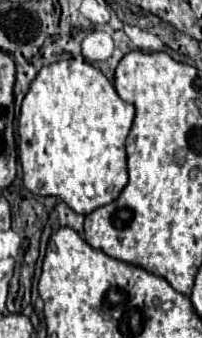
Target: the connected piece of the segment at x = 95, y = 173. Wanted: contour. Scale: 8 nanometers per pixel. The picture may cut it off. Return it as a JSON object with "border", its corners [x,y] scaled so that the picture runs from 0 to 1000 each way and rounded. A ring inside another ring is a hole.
{"border":[[[347,172],[218,195],[158,237],[89,349],[89,467],[119,503],[119,550],[188,580],[307,586],[386,633],[446,633],[455,621],[545,604],[634,538],[614,426],[653,355],[663,314],[614,302],[564,249],[446,183]]]}

